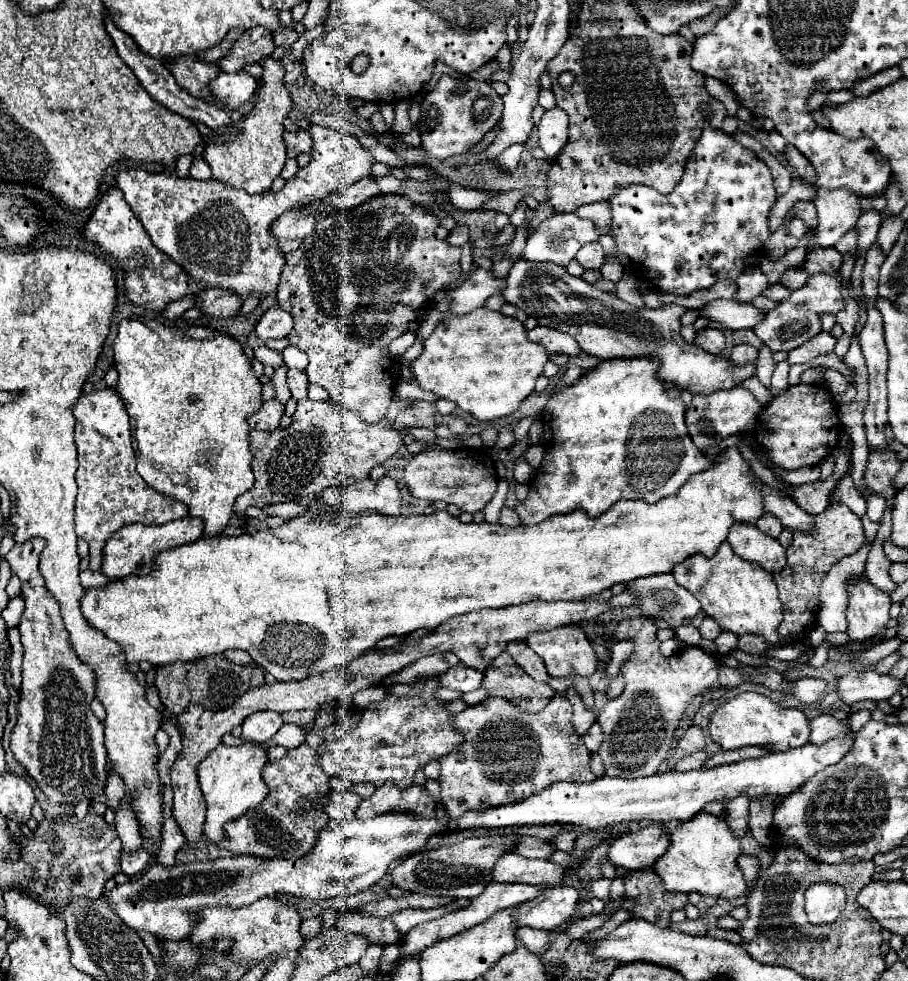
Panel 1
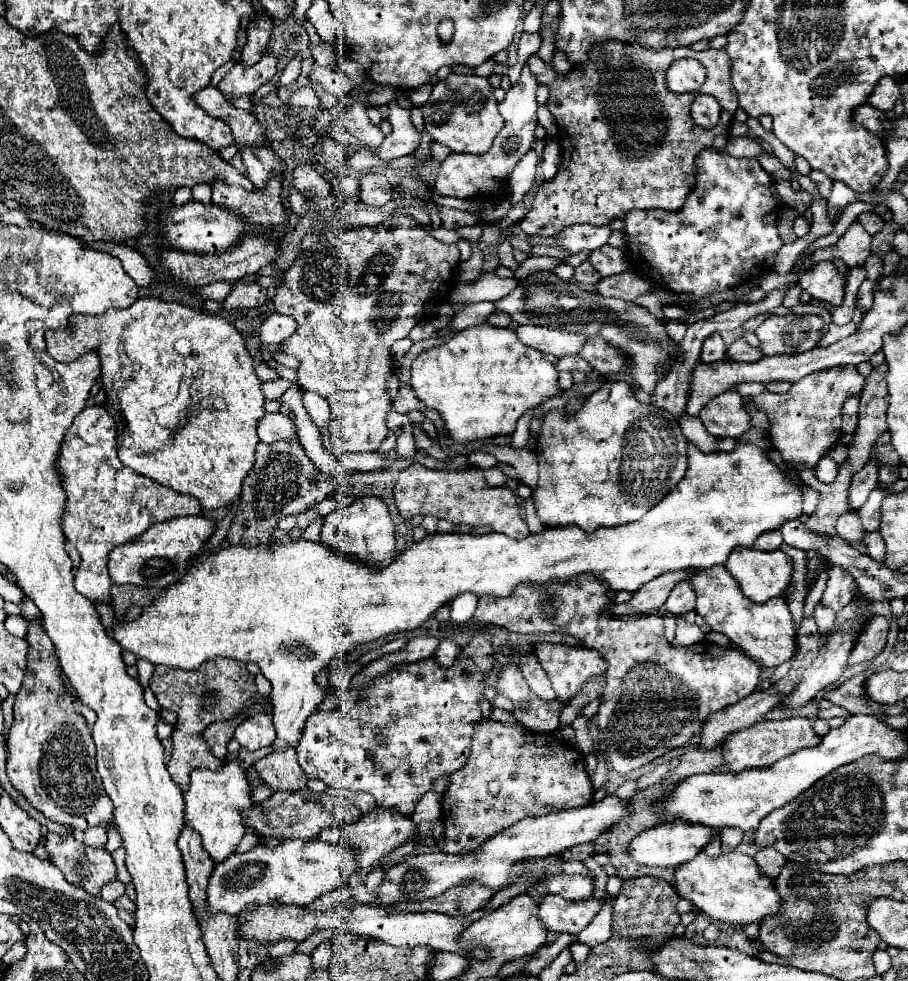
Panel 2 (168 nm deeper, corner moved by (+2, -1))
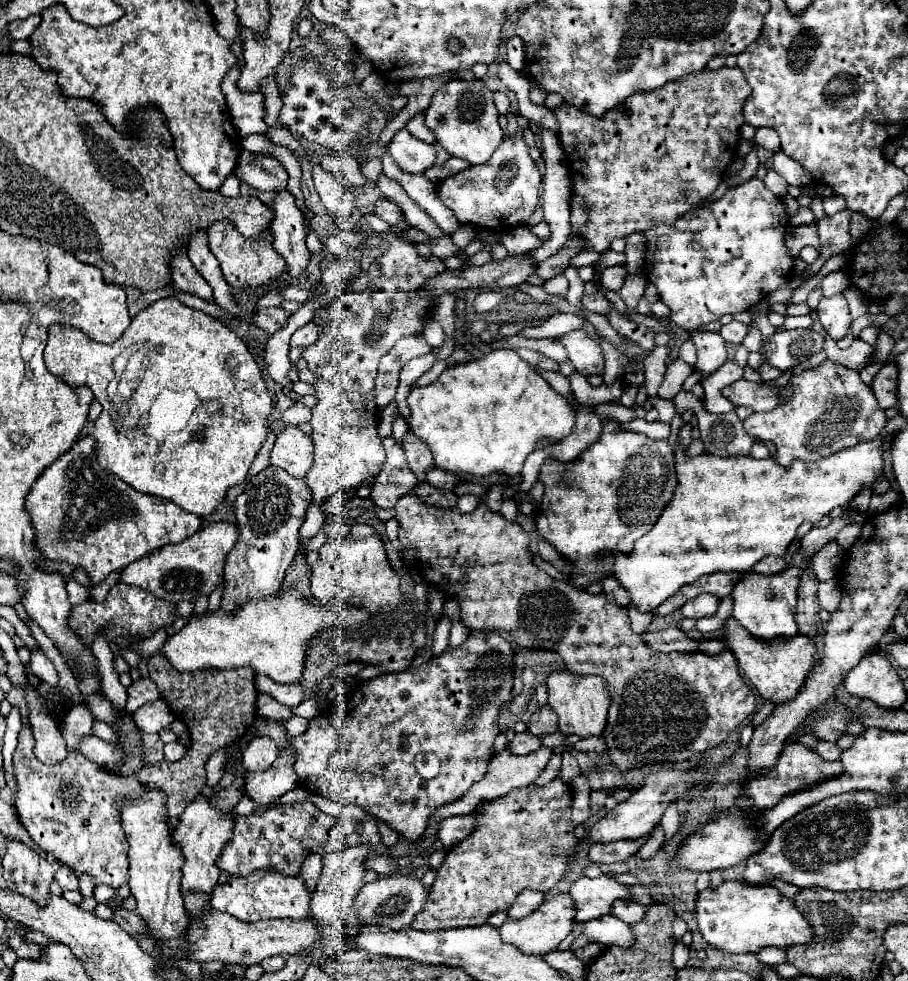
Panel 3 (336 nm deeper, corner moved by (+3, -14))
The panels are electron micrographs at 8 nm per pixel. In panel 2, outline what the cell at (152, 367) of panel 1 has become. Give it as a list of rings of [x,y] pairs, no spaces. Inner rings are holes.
[[[139,297],[131,307],[127,309],[109,309],[103,315],[73,315],[69,317],[69,327],[59,329],[59,331],[47,331],[45,333],[45,345],[47,345],[47,353],[61,361],[75,361],[77,357],[89,353],[89,351],[97,351],[99,359],[101,359],[101,381],[103,381],[103,389],[107,393],[105,399],[105,409],[109,411],[109,415],[115,419],[117,423],[117,455],[121,459],[121,463],[129,469],[133,469],[139,475],[145,475],[161,485],[171,487],[177,493],[189,493],[193,497],[197,497],[203,505],[203,509],[219,509],[225,505],[231,505],[235,501],[235,497],[239,497],[241,493],[241,483],[247,477],[249,469],[255,463],[255,447],[259,443],[257,437],[257,421],[265,415],[263,409],[263,393],[261,393],[261,381],[255,375],[253,369],[253,359],[245,347],[245,341],[241,337],[241,333],[229,323],[225,321],[221,315],[209,315],[197,309],[191,309],[187,305],[181,303],[167,303],[163,299],[157,297]],[[161,421],[169,421],[169,427],[163,427]]]

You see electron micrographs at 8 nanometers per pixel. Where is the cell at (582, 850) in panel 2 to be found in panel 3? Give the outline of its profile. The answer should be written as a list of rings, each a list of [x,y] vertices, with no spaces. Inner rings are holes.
[[[644,838],[634,840],[620,840],[620,842],[610,842],[610,844],[596,844],[588,850],[588,858],[594,864],[600,862],[624,862],[626,858],[630,858],[634,852],[640,850],[640,846],[646,842]]]

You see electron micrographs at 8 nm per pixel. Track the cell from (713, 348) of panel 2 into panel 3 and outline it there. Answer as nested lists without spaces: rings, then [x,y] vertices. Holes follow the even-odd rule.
[[[692,332],[692,342],[698,352],[698,362],[694,368],[702,376],[700,382],[704,382],[710,374],[714,374],[728,360],[726,346],[718,332]]]

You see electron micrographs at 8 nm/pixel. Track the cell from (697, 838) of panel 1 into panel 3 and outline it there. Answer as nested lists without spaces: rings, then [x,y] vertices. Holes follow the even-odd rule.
[[[726,880],[718,888],[706,888],[696,896],[696,920],[704,940],[724,952],[758,952],[764,946],[786,948],[812,940],[812,926],[774,886],[746,886],[742,880]]]

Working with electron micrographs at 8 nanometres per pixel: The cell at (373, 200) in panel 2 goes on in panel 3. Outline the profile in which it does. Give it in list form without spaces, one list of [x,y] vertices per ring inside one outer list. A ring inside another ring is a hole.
[[[380,198],[376,204],[374,204],[374,214],[378,218],[382,218],[384,222],[388,224],[396,224],[400,218],[402,218],[402,210],[396,202],[392,200],[386,200],[386,198]]]

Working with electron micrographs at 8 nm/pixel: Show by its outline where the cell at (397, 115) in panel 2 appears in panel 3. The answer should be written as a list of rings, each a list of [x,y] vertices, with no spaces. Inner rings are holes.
[[[406,128],[398,130],[388,144],[392,158],[398,162],[400,170],[406,174],[420,174],[430,168],[436,160],[436,150],[432,144],[426,144],[414,138]]]

